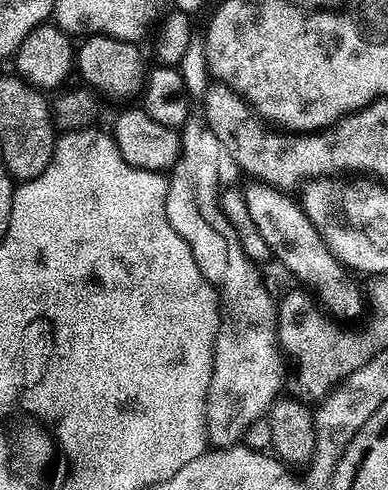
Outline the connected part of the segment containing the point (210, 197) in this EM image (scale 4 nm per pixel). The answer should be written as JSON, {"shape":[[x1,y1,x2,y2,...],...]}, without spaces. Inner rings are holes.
{"shape":[[189,119,179,132,181,153,167,177,169,190,165,210,171,227,175,227,175,231,183,235,187,247,191,247,191,255,195,255,195,263,199,263,199,271,203,271,219,294,221,326,213,348,213,374,205,404,205,436,212,448,232,449,234,445,244,442,245,432,268,414,269,406,278,400,280,393,277,392,283,389,283,358,281,348,277,346,277,301,269,294,257,270,260,268,245,254,239,243,239,235,235,235,235,227,227,223,221,210,217,172,221,169,223,150,219,139,215,139,215,131,211,131,204,119]]}

